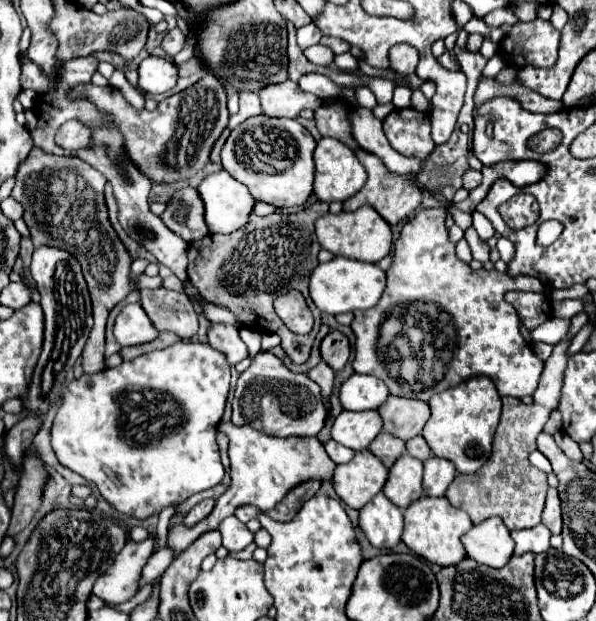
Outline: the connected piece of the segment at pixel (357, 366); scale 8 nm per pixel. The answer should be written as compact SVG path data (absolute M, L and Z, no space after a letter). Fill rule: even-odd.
M444 207L420 209L414 215L414 219L410 219L404 225L404 229L400 231L400 239L394 245L394 261L392 261L390 271L386 273L388 283L386 283L382 299L372 309L356 311L354 313L352 331L356 335L356 355L354 355L352 367L354 367L356 373L366 373L366 375L374 375L374 377L382 379L386 383L386 387L390 389L390 395L410 397L410 399L422 399L422 401L428 401L434 393L440 393L440 391L444 391L448 387L454 387L454 385L458 385L458 383L462 383L462 381L466 381L470 377L476 377L476 375L490 377L502 397L510 395L510 397L518 397L520 399L524 395L532 395L536 391L536 387L538 387L538 379L540 379L544 363L536 357L536 353L532 351L532 347L526 345L526 341L524 341L524 337L520 333L520 317L518 317L516 309L510 303L504 301L504 293L512 291L512 289L518 289L518 291L538 291L540 293L546 287L538 279L524 277L524 275L520 275L516 279L510 279L506 273L498 273L496 269L492 269L492 271L486 271L486 269L474 271L474 269L470 269L468 263L464 263L464 261L460 261L456 257L454 243L448 239L448 229L444 225L444 217L446 217L446 209ZM406 301L436 303L438 307L442 307L444 313L452 311L452 321L454 321L454 325L446 325L444 327L446 347L450 347L452 357L446 363L446 367L442 371L442 377L440 379L432 377L434 367L426 369L422 375L418 375L418 379L414 379L412 383L408 383L408 389L404 389L396 379L392 379L388 375L386 367L380 367L380 359L376 359L376 327L381 326L382 320L387 314L385 312L395 308L399 303L406 303Z

